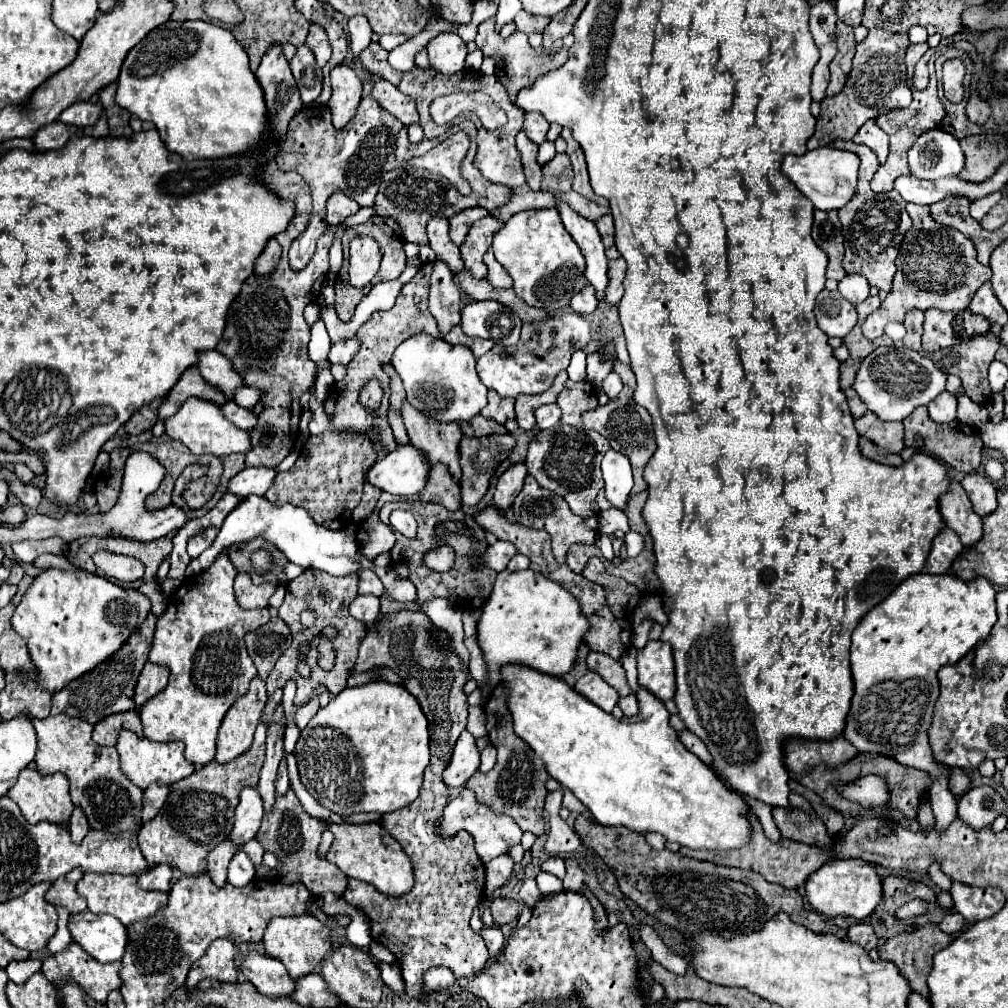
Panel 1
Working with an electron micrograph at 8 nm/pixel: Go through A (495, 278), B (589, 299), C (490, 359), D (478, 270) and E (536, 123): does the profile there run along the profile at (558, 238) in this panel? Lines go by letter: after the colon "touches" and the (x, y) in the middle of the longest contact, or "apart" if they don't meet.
A: touches (502, 266)
B: touches (576, 293)
C: touches (558, 311)
D: touches (495, 234)
E: apart

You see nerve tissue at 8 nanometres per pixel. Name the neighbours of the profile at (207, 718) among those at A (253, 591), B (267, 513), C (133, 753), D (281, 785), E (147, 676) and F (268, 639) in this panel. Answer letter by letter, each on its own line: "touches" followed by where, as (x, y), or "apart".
A: touches (236, 599)
B: touches (208, 567)
C: touches (172, 741)
D: apart
E: touches (166, 683)
F: touches (246, 647)

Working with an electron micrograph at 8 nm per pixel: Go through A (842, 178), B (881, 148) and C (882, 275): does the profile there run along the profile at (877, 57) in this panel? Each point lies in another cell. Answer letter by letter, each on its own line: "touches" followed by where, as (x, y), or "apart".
A: touches (820, 146)
B: touches (861, 126)
C: touches (842, 140)

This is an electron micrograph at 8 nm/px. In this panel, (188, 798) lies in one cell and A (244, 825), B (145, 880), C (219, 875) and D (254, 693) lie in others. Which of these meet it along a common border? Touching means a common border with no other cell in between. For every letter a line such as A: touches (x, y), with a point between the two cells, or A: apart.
A: touches (236, 807)
B: touches (166, 864)
C: touches (209, 852)
D: touches (252, 739)

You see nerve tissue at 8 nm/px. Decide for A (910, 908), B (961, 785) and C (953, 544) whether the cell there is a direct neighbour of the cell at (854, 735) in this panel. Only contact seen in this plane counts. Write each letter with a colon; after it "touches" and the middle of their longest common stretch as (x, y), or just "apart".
A: apart
B: touches (949, 786)
C: touches (935, 574)

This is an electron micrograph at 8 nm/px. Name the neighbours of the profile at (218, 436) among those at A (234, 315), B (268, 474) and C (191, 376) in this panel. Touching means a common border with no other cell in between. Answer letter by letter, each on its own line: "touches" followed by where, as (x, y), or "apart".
A: touches (241, 452)
B: apart
C: touches (199, 398)

